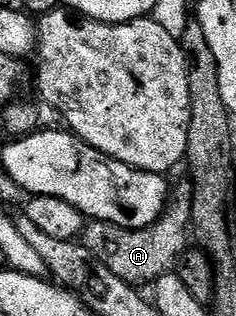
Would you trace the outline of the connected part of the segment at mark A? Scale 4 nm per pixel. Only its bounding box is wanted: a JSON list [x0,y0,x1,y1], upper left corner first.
[81,182,191,286]

